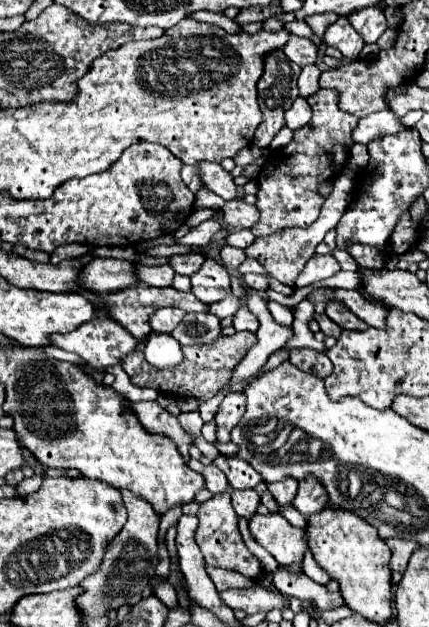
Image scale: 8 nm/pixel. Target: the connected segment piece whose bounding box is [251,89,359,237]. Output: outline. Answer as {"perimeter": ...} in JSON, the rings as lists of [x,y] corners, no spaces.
{"perimeter":[[[319,89],[307,99],[307,103],[313,109],[311,121],[293,131],[291,143],[279,149],[279,153],[271,153],[259,171],[255,205],[261,217],[251,227],[255,237],[267,237],[283,231],[285,227],[309,227],[319,217],[325,201],[319,193],[319,185],[335,179],[347,167],[349,151],[353,147],[351,133],[359,119],[339,109],[339,93],[335,89]]]}

